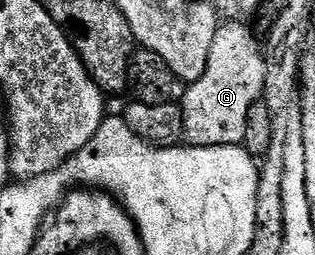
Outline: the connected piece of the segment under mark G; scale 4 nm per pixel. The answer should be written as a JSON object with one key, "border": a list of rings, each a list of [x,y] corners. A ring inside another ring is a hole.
{"border":[[[231,20],[220,23],[217,34],[213,34],[213,47],[209,49],[209,66],[205,66],[205,74],[192,84],[186,85],[181,107],[183,110],[183,140],[193,147],[208,148],[218,144],[242,145],[245,138],[245,122],[249,118],[249,110],[260,103],[265,86],[265,52],[255,42],[250,30],[243,24]]]}

